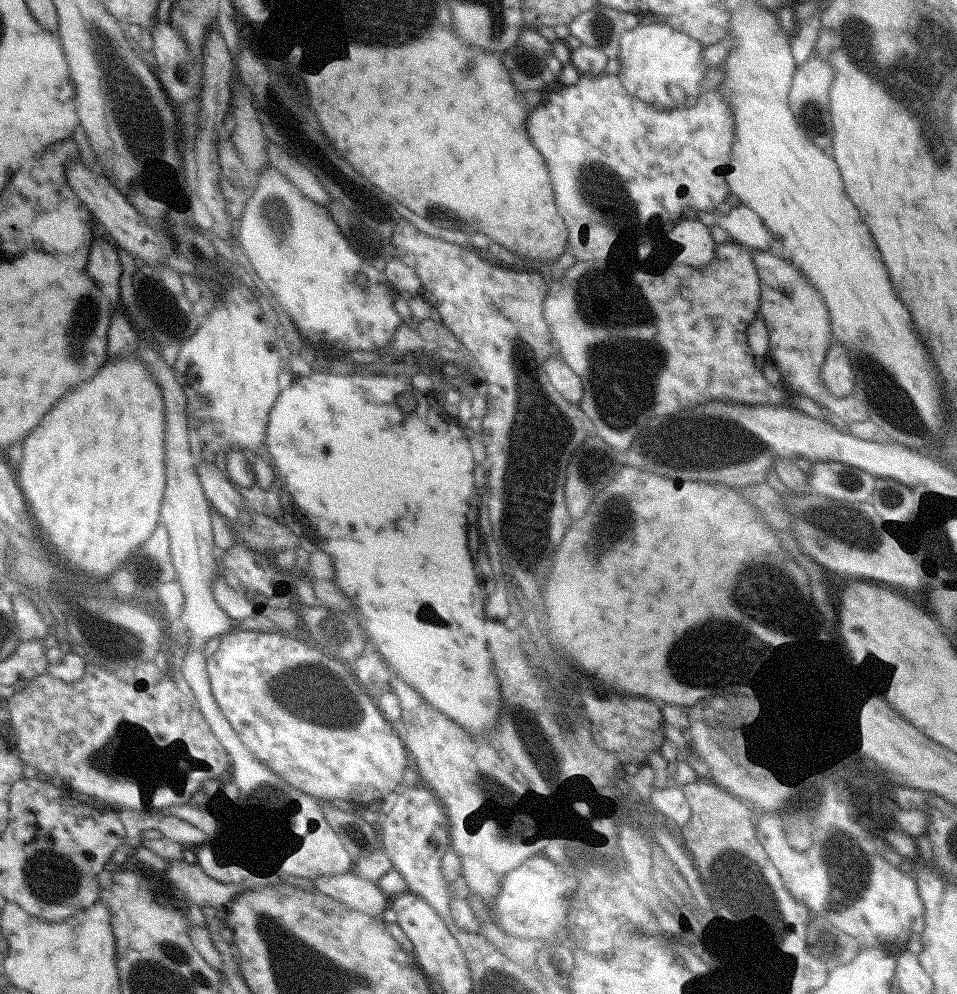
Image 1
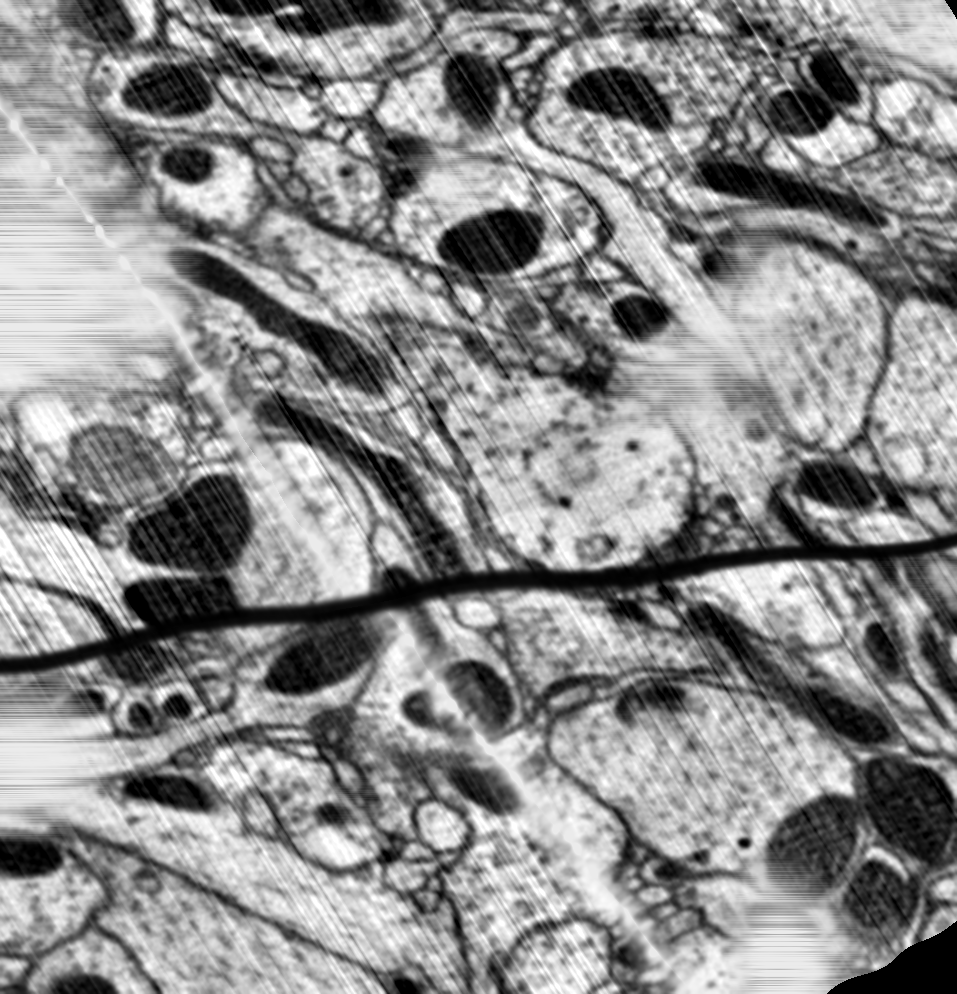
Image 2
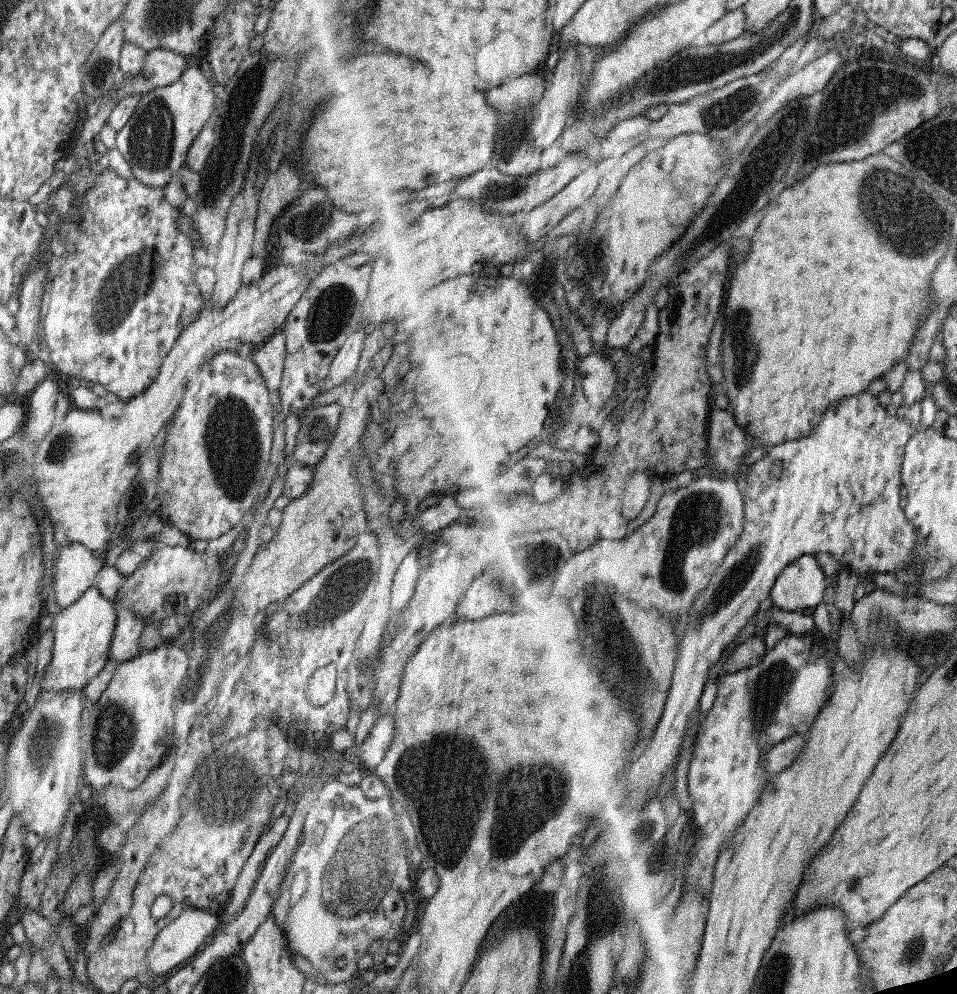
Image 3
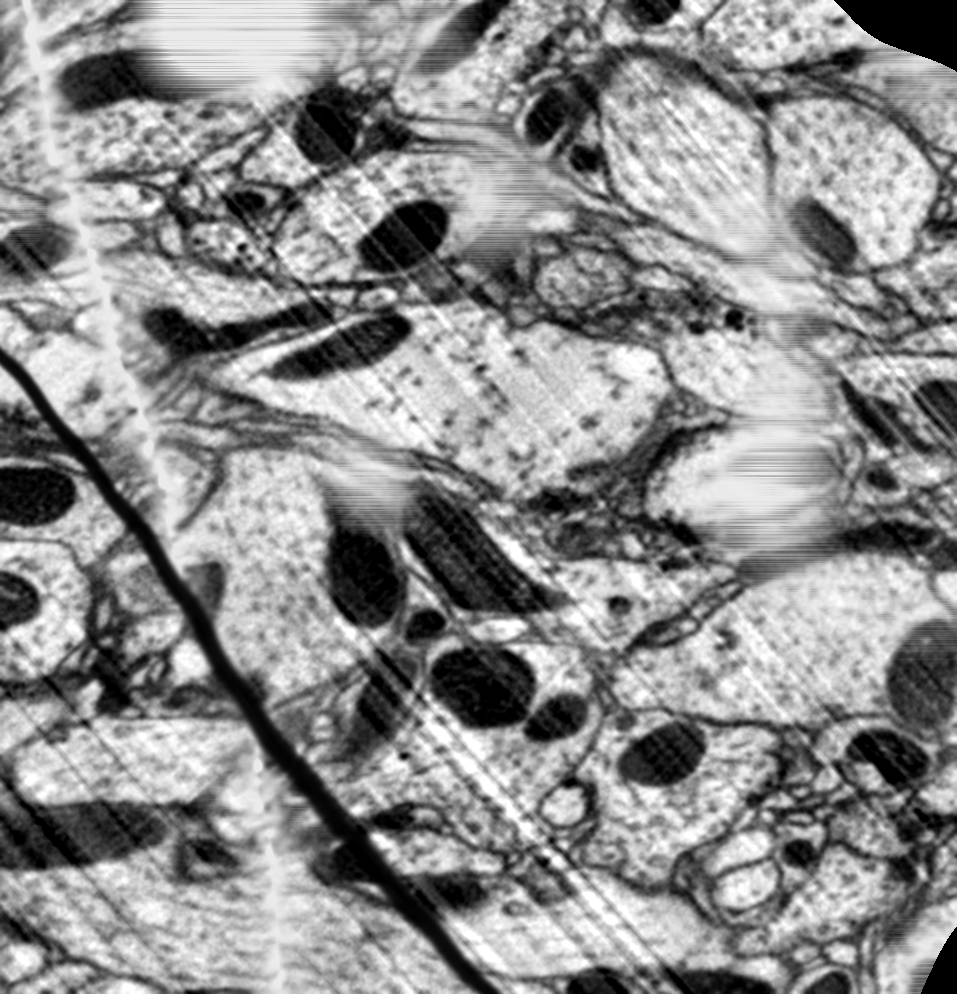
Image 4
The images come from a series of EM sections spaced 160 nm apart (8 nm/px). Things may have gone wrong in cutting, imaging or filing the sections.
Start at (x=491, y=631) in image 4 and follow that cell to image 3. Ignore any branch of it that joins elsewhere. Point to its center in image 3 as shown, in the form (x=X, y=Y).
(x=637, y=489)

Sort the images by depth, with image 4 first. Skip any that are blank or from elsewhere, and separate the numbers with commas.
4, 1, 2, 3

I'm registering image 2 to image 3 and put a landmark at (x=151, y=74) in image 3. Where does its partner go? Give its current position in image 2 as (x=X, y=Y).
(x=849, y=102)

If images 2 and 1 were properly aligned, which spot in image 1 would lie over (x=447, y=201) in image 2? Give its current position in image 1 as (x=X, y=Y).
(x=338, y=757)

